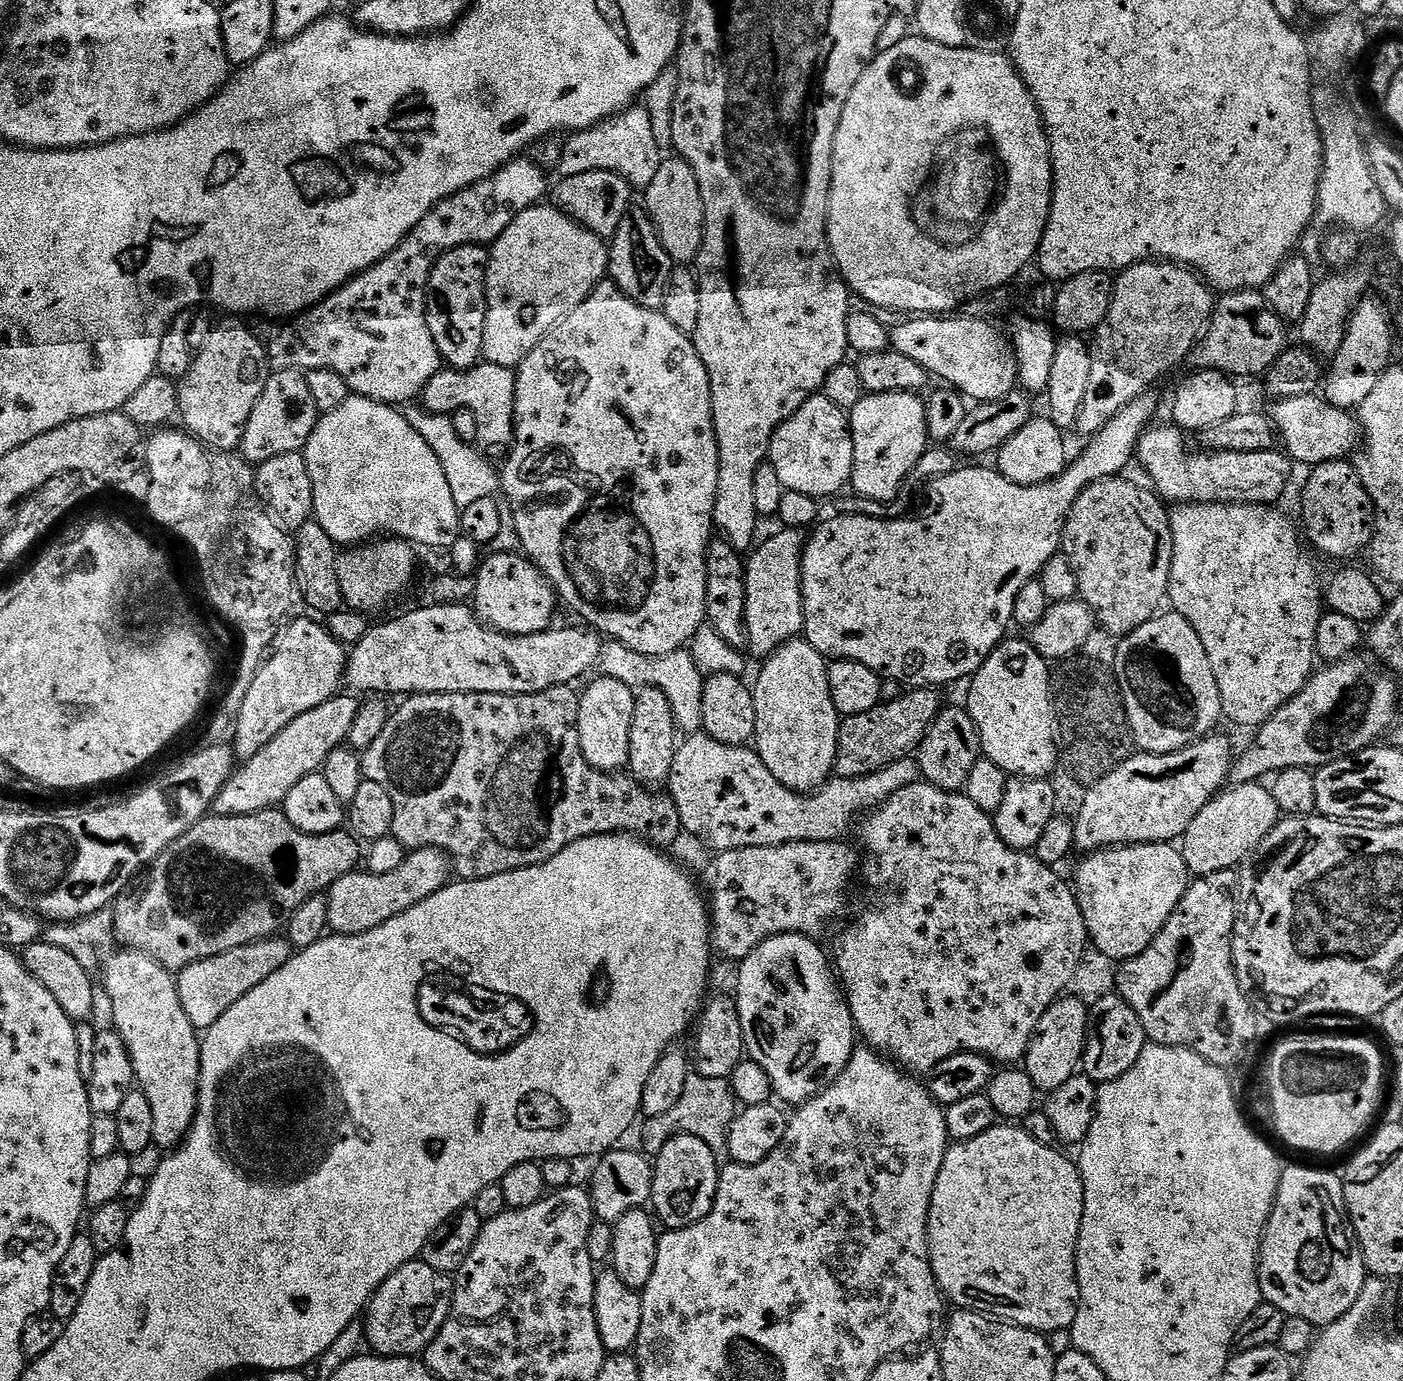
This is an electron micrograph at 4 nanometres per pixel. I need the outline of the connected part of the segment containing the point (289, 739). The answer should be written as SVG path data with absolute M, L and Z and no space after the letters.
M337 694L298 714L273 740L262 746L262 750L233 771L232 777L220 787L220 792L212 801L211 811L218 816L244 816L283 805L286 794L301 777L317 771L343 741L340 739L351 733L357 711L358 704L350 697Z

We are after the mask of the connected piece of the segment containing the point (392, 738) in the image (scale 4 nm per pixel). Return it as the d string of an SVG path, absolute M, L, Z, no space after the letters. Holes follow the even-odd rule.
M425 692L409 695L405 699L408 701L389 715L377 740L367 749L368 760L366 756L362 772L367 779L387 788L394 802L393 837L408 846L420 846L427 842L445 853L453 852L464 860L473 860L480 870L499 869L504 855L531 849L538 841L551 837L550 828L538 828L539 817L535 813L540 807L538 796L542 793L543 753L540 745L544 743L544 736L539 719L534 719L536 714L538 716L537 697L528 695ZM404 768L444 769L441 772L424 772L420 780L411 780ZM517 829L520 829L520 836L528 830L528 836L520 840L520 845L508 844L508 840L516 836Z

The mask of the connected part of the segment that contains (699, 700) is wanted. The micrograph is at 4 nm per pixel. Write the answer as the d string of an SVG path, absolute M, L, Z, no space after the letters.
M612 642L612 645L607 645L606 656L608 652L608 668L607 675L616 676L628 685L635 685L637 682L643 682L645 685L652 685L665 695L668 699L669 706L672 707L672 714L675 723L684 730L693 729L699 725L704 719L704 682L705 677L701 675L698 666L695 664L695 659L692 657L691 651L688 650L668 650L663 654L645 654L642 652L633 652L631 648L620 642Z

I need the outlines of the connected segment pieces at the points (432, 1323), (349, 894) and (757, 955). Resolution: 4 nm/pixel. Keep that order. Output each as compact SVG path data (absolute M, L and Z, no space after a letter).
M413 1258L405 1262L401 1268L394 1270L390 1274L390 1278L386 1278L386 1282L382 1282L382 1286L376 1289L376 1293L372 1295L372 1299L368 1301L366 1305L366 1315L363 1317L364 1320L364 1332L368 1335L368 1340L373 1344L375 1351L380 1354L412 1354L419 1350L427 1349L428 1345L431 1344L433 1338L440 1333L440 1328L446 1322L449 1310L452 1309L452 1293L454 1291L454 1280L453 1277L445 1271L443 1268L436 1268L435 1265L429 1264L427 1259L424 1258Z
M422 846L405 855L398 868L371 877L370 880L360 880L356 872L345 873L333 881L329 887L330 894L326 896L328 928L336 934L362 932L365 928L377 928L391 916L397 916L399 912L419 904L447 883L443 858L435 847Z
M780 930L764 937L739 964L734 1003L744 1031L743 1047L748 1048L747 1055L763 1066L770 1079L776 1082L779 1076L812 1076L847 1063L857 1043L858 1029L852 1023L852 1011L834 975L829 953L827 956L808 936Z

